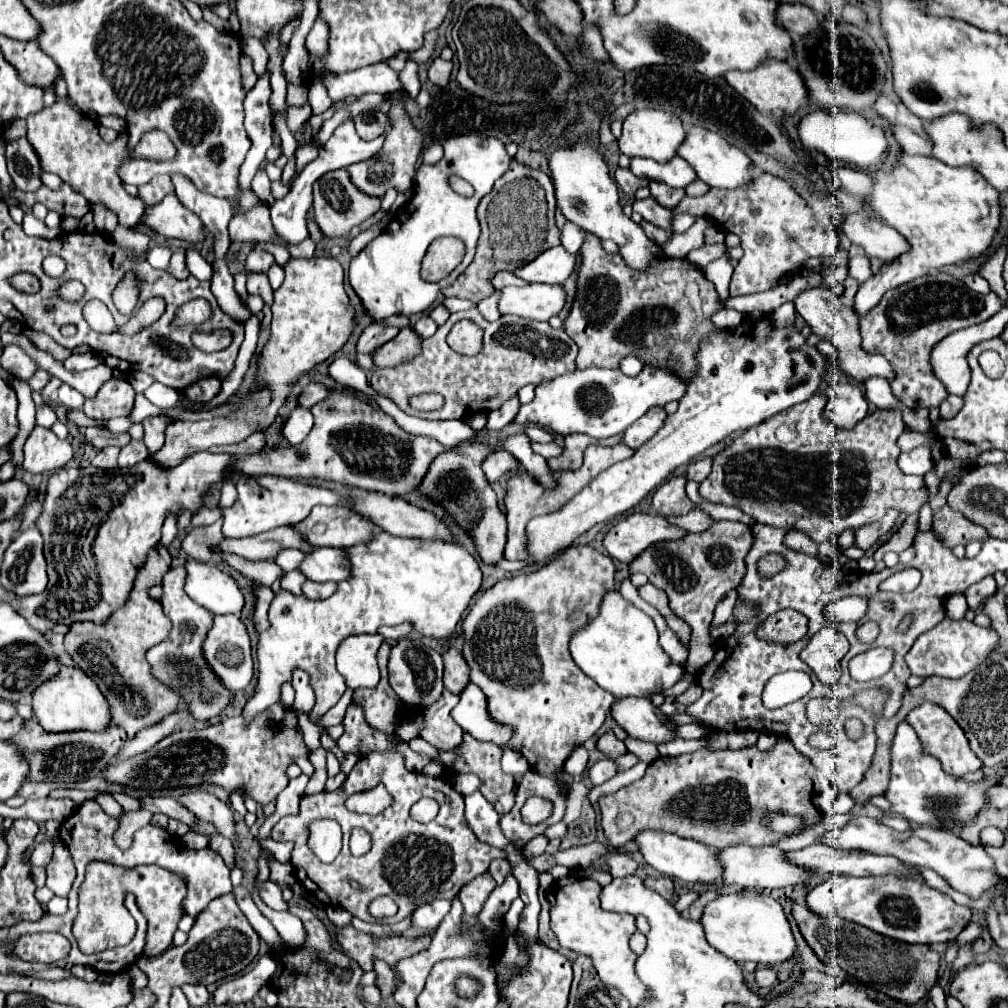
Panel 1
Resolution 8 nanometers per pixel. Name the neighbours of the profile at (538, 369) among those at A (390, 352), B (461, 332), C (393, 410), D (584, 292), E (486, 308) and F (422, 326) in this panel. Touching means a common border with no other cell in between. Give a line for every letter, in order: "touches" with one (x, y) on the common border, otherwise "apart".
A: touches (402, 360)
B: touches (461, 353)
C: touches (416, 416)
D: touches (576, 345)
E: touches (486, 319)
F: touches (431, 335)

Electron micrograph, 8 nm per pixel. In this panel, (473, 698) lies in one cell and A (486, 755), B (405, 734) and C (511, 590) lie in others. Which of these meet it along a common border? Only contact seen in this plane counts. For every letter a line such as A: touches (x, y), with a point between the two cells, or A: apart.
A: touches (482, 739)
B: apart
C: touches (489, 715)

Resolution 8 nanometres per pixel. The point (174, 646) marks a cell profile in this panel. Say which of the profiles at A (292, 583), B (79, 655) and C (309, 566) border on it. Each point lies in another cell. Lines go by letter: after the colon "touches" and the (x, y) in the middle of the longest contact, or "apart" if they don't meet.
A: apart
B: touches (158, 644)
C: apart

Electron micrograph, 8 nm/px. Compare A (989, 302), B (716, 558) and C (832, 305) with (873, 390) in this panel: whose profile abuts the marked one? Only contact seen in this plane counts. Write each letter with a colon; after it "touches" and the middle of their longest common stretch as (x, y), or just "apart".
A: touches (897, 399)
B: apart
C: touches (876, 375)

